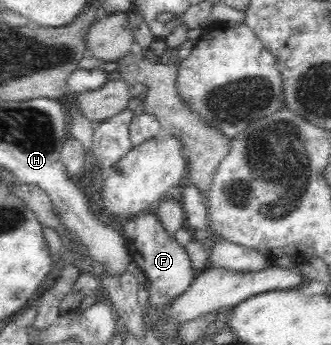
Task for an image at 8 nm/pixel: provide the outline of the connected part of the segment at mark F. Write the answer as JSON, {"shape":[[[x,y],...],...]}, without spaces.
{"shape":[[[153,210],[124,220],[120,228],[130,256],[147,277],[149,302],[152,305],[164,305],[166,301],[178,297],[188,289],[188,285],[194,279],[190,258],[185,249],[175,241],[174,235],[166,233],[165,227]]]}

